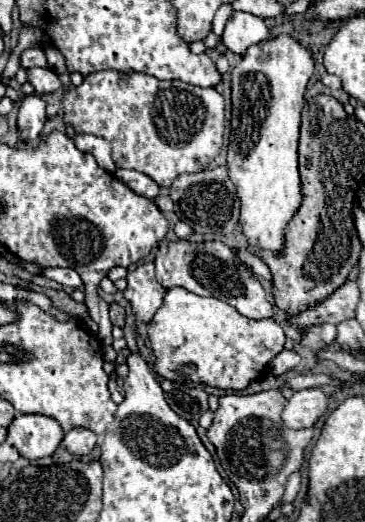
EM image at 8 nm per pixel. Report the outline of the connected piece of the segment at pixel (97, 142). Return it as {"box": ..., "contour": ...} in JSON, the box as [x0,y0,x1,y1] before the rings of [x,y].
{"box":[73,133,117,173],"contour":[[[77,133],[77,135],[73,137],[73,143],[75,143],[75,147],[79,147],[79,151],[91,153],[91,155],[97,159],[97,163],[99,163],[101,169],[105,169],[105,171],[109,171],[109,173],[115,173],[117,167],[115,167],[113,159],[111,159],[111,145],[109,145],[103,137]]]}

